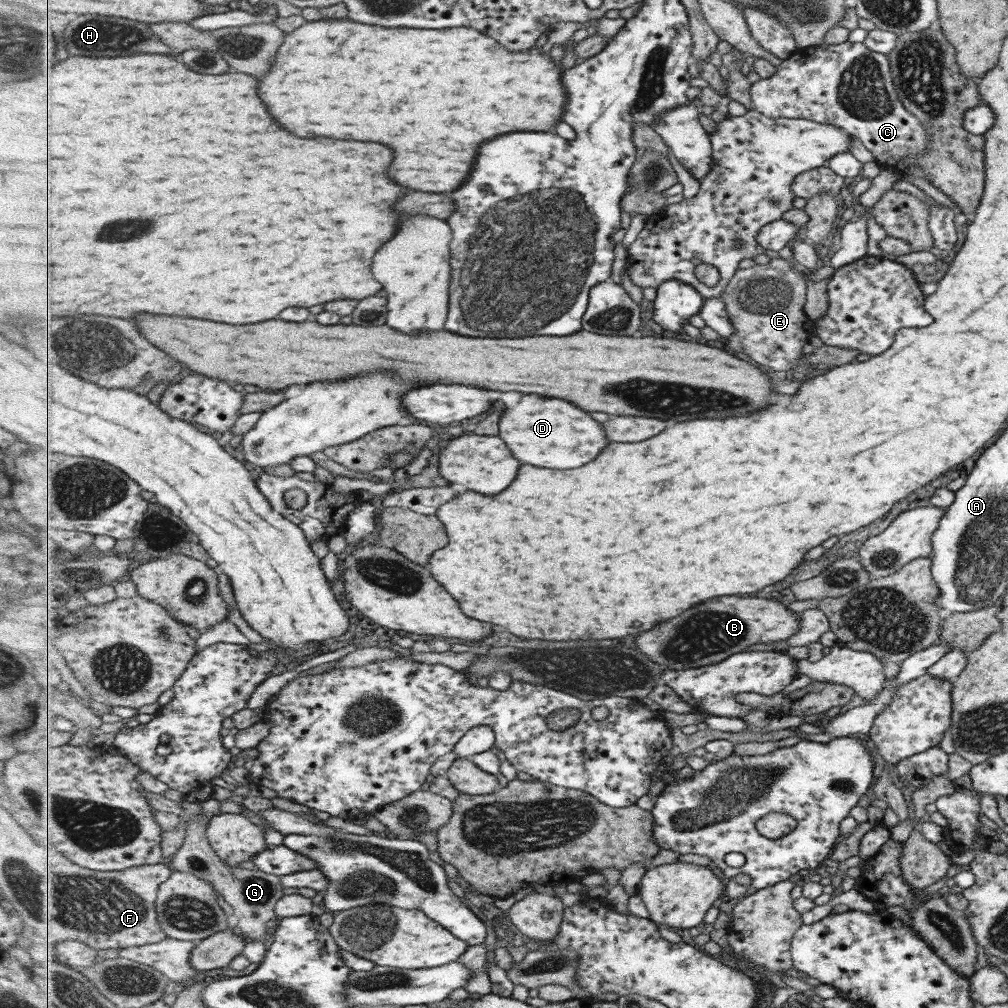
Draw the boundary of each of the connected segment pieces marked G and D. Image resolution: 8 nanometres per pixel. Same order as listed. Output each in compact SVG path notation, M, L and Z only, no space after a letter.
M233 801L221 802L221 808L215 815L199 812L195 819L187 823L187 836L184 845L173 856L171 867L174 871L194 874L199 878L211 883L215 891L222 895L225 902L232 906L234 912L235 929L247 940L261 940L262 936L268 936L272 931L267 928L267 922L273 919L279 919L275 912L277 902L285 898L285 887L281 883L279 876L267 874L258 868L250 865L234 867L227 864L213 850L207 836L209 822L219 816L219 814L240 814L240 806Z
M535 394L523 396L515 408L509 408L499 426L499 436L505 440L505 444L509 444L513 456L517 456L521 464L533 464L541 468L577 468L595 460L607 446L601 424L587 412L581 412L581 408L571 402Z

